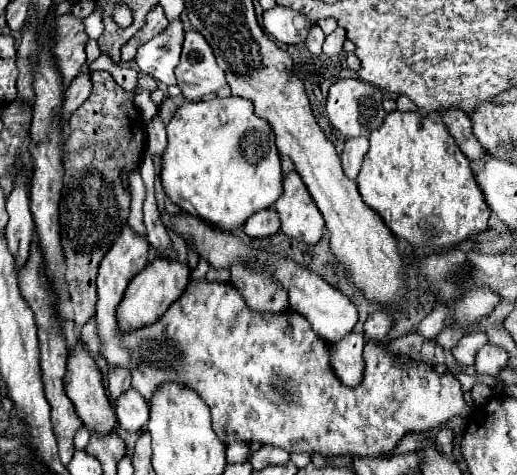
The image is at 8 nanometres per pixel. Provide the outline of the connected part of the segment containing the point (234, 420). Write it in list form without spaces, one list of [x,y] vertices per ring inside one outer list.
[[[127,225],[125,229],[121,231],[121,237],[113,243],[113,247],[109,249],[109,253],[103,257],[101,265],[99,265],[99,275],[97,275],[97,305],[95,305],[95,323],[97,323],[97,337],[101,341],[101,355],[103,359],[107,361],[109,367],[121,367],[121,369],[129,369],[131,371],[131,387],[135,387],[147,403],[151,403],[153,399],[153,393],[157,391],[159,385],[163,383],[181,383],[189,389],[193,389],[211,409],[211,421],[213,421],[213,431],[217,433],[217,437],[221,437],[221,441],[225,445],[229,443],[235,443],[235,441],[257,441],[261,445],[273,445],[273,447],[281,447],[285,449],[287,453],[319,453],[323,457],[339,457],[339,455],[359,455],[359,457],[391,457],[391,453],[395,451],[397,443],[407,435],[407,433],[423,433],[427,429],[437,429],[441,427],[445,421],[449,421],[451,417],[455,415],[463,415],[467,417],[471,407],[465,403],[463,399],[463,391],[461,391],[461,385],[459,381],[455,379],[455,375],[451,373],[445,373],[445,375],[437,375],[433,371],[433,365],[429,363],[423,363],[423,361],[409,361],[407,363],[407,369],[403,365],[397,365],[397,355],[389,353],[383,345],[375,343],[375,341],[367,341],[365,343],[365,349],[363,349],[363,359],[365,359],[365,371],[363,371],[363,379],[357,387],[345,387],[337,375],[333,373],[333,367],[331,367],[331,345],[325,343],[323,339],[319,339],[309,321],[297,313],[293,313],[291,309],[287,311],[281,311],[281,313],[257,313],[253,309],[249,309],[249,305],[245,303],[245,299],[241,299],[241,293],[231,285],[231,283],[209,283],[209,281],[199,281],[195,285],[195,281],[191,281],[185,289],[185,293],[177,299],[177,303],[173,303],[167,313],[161,317],[161,325],[149,325],[149,331],[143,327],[143,329],[137,329],[137,331],[127,331],[123,333],[117,325],[117,307],[123,299],[123,293],[129,285],[129,281],[147,265],[147,253],[149,253],[149,243],[143,239],[143,237],[137,237]]]

